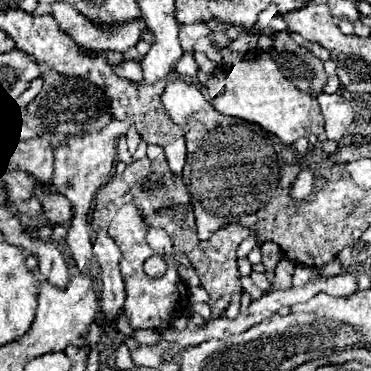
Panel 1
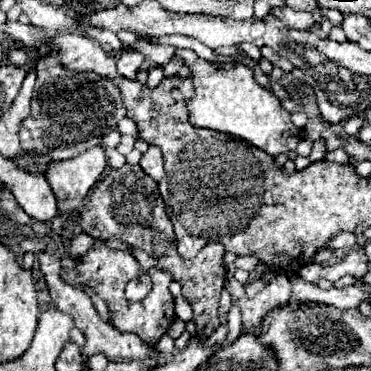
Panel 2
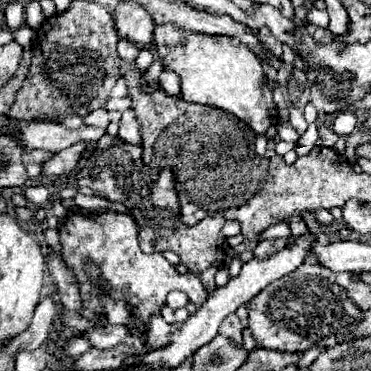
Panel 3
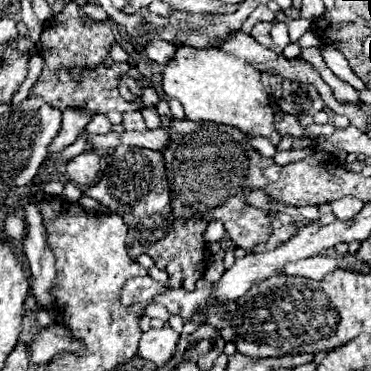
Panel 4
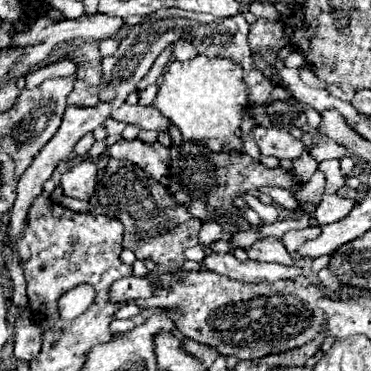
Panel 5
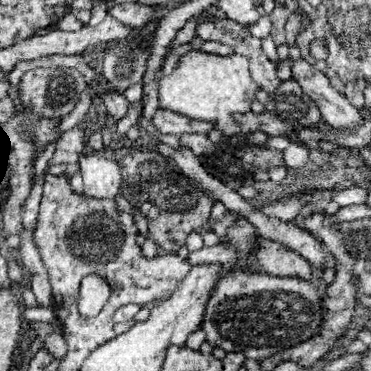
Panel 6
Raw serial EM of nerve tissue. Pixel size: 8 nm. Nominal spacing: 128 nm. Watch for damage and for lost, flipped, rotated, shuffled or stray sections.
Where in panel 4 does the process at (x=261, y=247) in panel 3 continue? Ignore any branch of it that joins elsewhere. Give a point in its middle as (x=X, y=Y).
(x=284, y=234)

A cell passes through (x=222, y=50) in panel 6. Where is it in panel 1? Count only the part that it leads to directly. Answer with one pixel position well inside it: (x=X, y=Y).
(x=132, y=70)

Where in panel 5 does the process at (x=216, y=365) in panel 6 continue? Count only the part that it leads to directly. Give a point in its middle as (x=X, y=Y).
(x=187, y=370)

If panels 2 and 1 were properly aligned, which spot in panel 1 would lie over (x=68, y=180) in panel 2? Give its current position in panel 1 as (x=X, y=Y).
(x=73, y=176)

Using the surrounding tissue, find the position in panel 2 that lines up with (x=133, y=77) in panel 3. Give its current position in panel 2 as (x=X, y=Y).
(x=145, y=106)

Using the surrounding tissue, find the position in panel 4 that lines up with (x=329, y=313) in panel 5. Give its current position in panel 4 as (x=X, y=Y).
(x=345, y=310)

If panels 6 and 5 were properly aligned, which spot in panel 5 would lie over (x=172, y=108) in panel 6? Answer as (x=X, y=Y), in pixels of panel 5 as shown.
(x=159, y=117)

